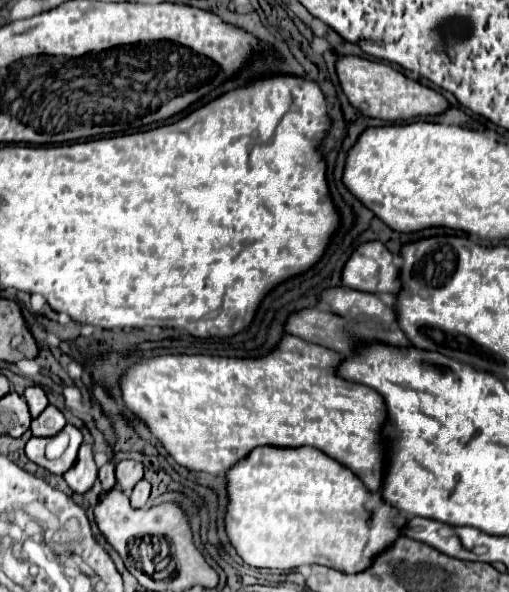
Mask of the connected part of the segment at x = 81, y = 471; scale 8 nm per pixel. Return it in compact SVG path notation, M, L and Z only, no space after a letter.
M83 444L79 448L79 456L75 460L75 466L71 466L71 470L67 470L63 474L65 482L69 484L69 488L77 494L85 494L87 490L91 490L91 486L97 480L97 466L93 460L93 452L89 444Z

